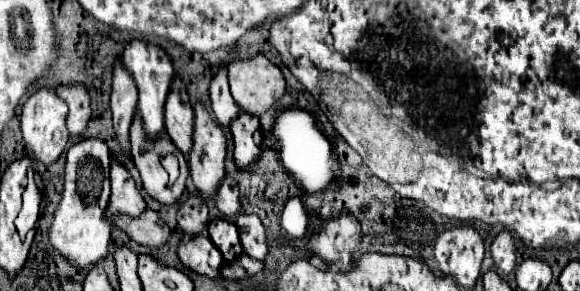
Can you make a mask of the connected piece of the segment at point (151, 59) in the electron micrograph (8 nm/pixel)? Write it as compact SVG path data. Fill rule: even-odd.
M132 40L122 54L122 64L128 70L128 74L134 78L136 88L138 88L138 114L142 116L146 140L156 140L166 130L164 128L164 104L170 92L170 84L174 80L172 62L166 56L166 52L160 50L158 46L146 44L142 40Z

